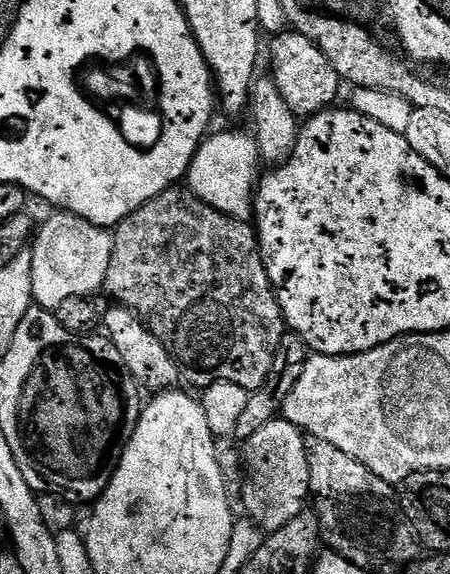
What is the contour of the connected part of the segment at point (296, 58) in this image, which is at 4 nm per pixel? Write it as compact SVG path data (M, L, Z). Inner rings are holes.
M293 28L273 35L269 41L269 73L276 88L280 88L280 96L284 96L284 104L288 104L288 108L292 108L292 112L302 120L313 118L321 110L331 109L337 103L334 101L338 98L340 79L336 68L332 68L328 56L324 56L324 52L320 52L320 48L316 48L316 44L308 40L308 36Z

